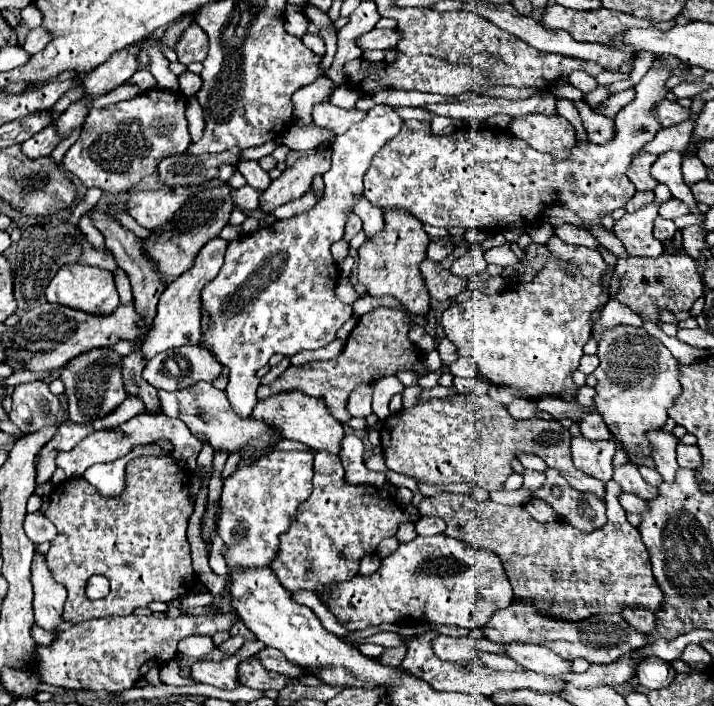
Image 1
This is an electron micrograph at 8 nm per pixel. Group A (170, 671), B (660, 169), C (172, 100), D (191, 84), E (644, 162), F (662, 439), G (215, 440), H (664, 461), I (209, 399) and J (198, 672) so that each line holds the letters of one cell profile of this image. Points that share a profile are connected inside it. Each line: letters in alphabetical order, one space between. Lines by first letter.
A
B
C
D
E
F H
G I
J

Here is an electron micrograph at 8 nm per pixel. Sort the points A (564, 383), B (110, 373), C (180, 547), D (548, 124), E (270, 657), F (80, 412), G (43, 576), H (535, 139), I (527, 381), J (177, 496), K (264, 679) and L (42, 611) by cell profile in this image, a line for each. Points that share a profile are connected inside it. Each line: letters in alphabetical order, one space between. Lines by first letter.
A I
B F
C J
D H
E
G L
K

